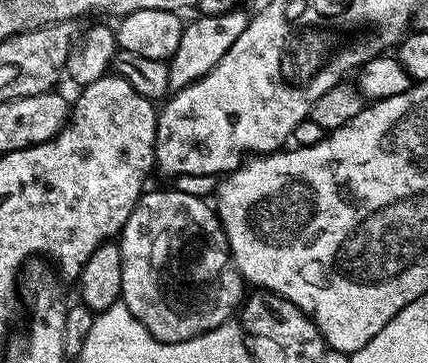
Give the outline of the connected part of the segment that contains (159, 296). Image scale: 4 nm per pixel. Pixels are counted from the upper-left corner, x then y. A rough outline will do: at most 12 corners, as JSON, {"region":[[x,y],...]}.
{"region":[[143,191],[121,303],[158,340],[227,323],[244,281],[203,197]]}

